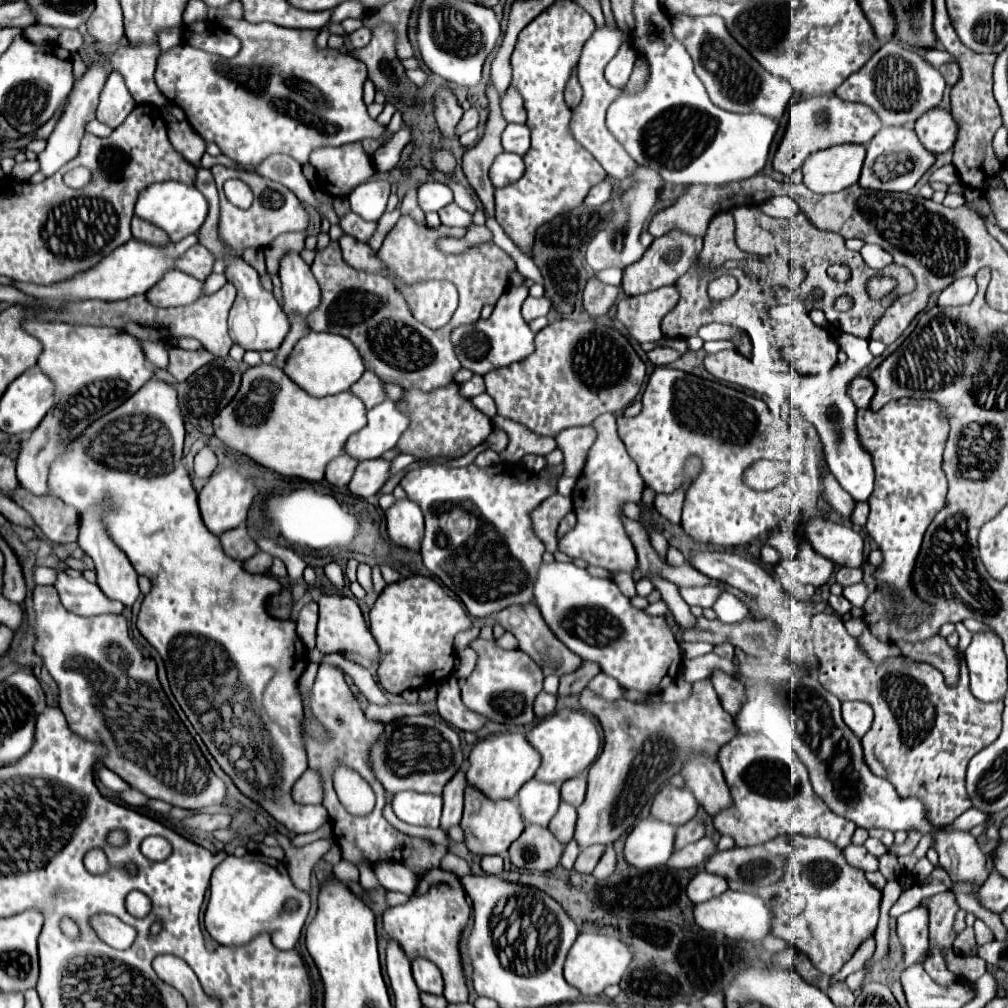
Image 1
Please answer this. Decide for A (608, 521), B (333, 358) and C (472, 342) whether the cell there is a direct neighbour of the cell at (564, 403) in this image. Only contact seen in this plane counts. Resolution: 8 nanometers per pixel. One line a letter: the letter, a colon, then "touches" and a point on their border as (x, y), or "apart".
A: touches (603, 413)
B: apart
C: touches (515, 361)

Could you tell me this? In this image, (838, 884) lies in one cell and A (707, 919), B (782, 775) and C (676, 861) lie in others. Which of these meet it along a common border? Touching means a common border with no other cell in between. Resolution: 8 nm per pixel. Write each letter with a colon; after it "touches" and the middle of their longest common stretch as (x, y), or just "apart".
A: touches (761, 898)
B: touches (794, 834)
C: touches (709, 859)

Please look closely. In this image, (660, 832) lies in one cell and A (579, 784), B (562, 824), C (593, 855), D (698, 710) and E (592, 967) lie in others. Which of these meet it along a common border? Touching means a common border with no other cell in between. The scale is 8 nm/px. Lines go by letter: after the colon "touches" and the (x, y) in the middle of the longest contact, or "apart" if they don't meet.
A: apart
B: apart
C: apart
D: touches (633, 823)
E: apart

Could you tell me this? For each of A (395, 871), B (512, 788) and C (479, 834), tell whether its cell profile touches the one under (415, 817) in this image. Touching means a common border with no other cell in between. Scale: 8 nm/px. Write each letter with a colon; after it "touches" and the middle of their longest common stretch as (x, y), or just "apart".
A: apart
B: apart
C: apart

